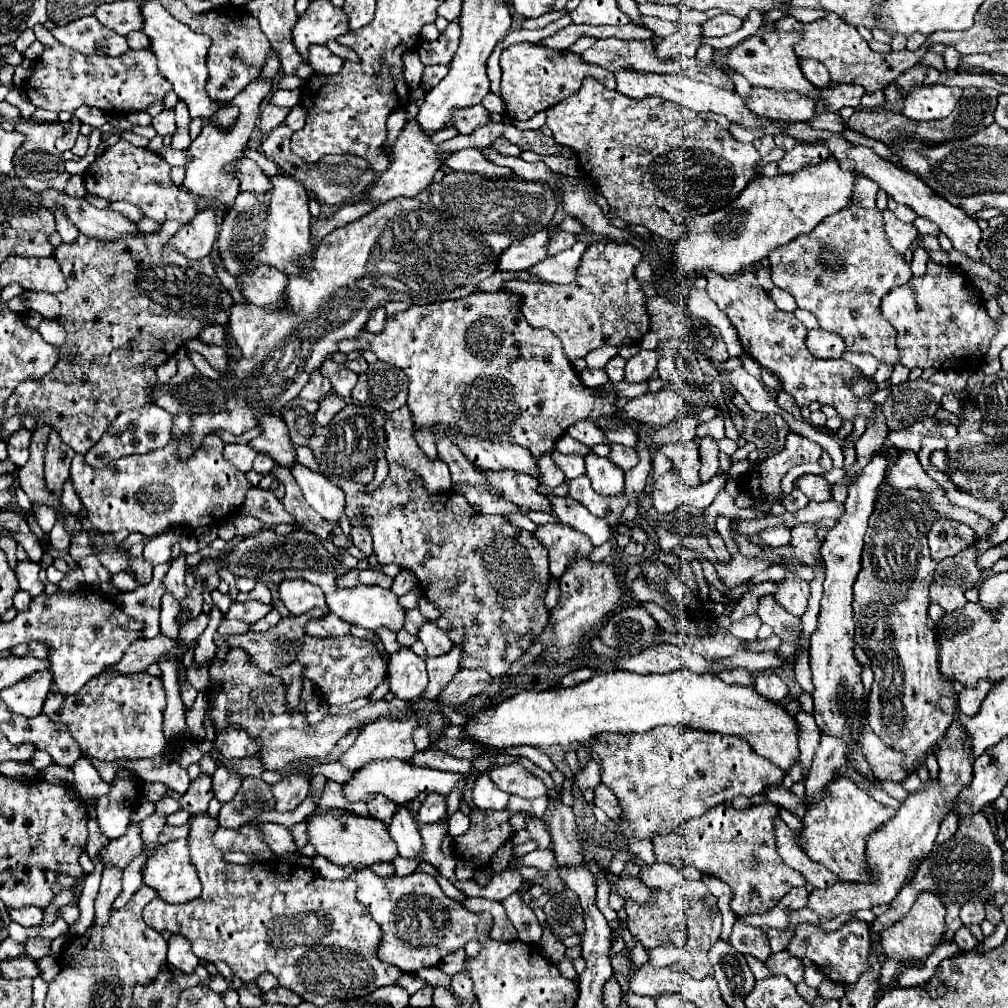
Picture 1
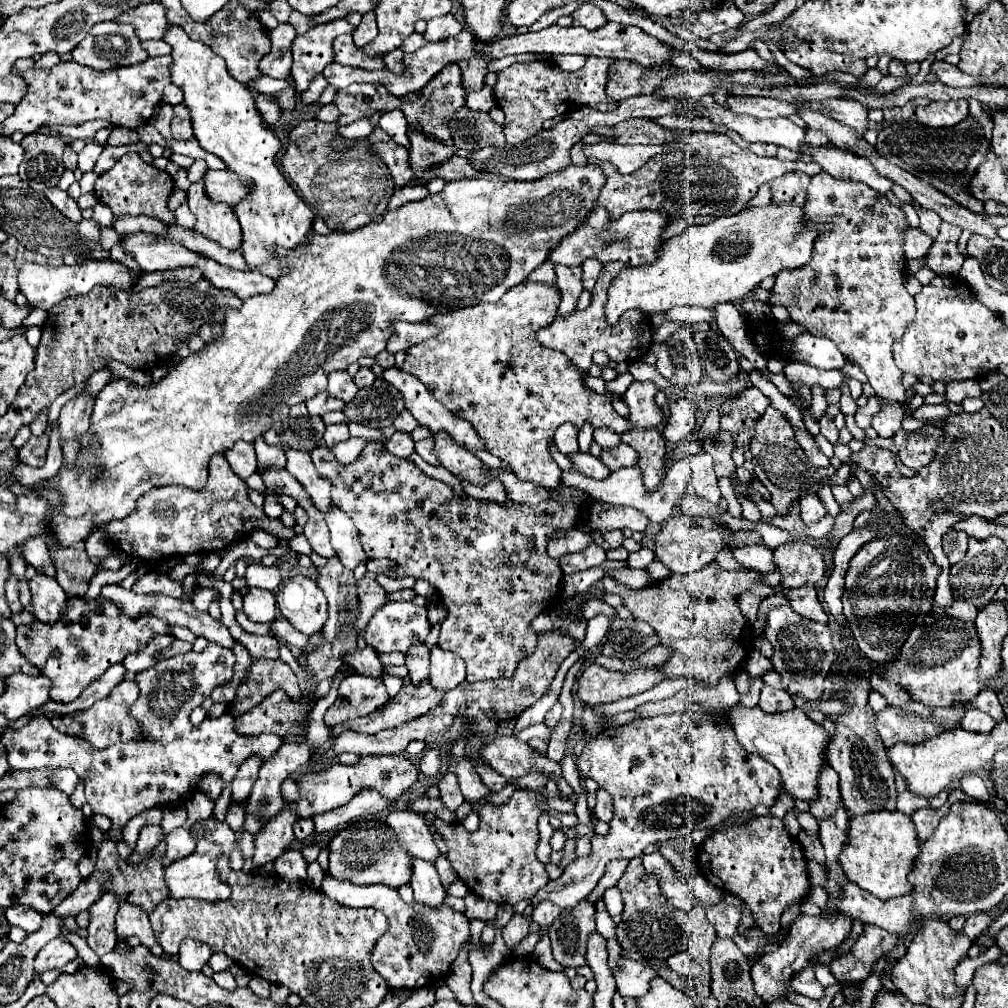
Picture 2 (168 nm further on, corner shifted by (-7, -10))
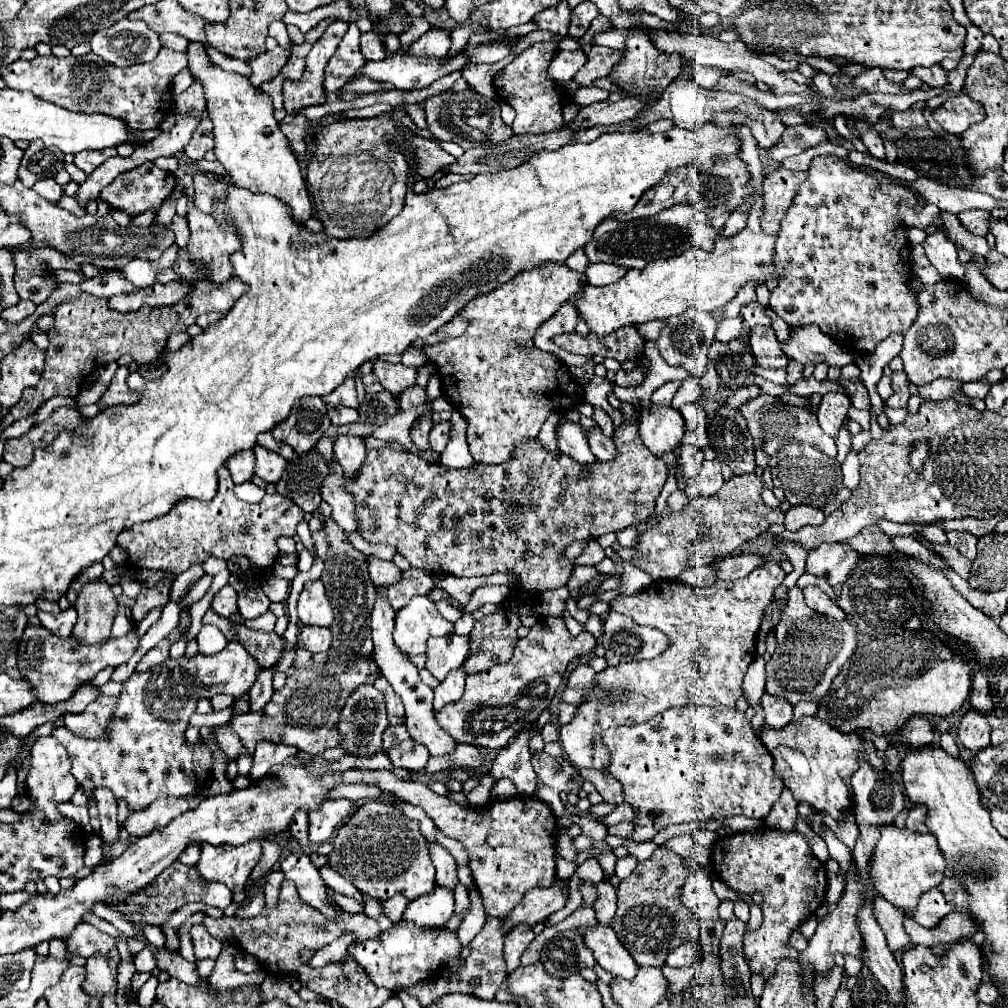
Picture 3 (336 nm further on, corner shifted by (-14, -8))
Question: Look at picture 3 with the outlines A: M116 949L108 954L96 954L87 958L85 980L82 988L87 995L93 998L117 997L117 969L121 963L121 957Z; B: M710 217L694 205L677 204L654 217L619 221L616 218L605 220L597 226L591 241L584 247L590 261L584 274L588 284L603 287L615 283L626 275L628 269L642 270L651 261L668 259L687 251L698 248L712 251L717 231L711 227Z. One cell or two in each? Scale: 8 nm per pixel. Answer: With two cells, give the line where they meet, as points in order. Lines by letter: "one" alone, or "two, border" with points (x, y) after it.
A: one
B: two, border (590, 263), (598, 261), (611, 262), (622, 265), (627, 269)

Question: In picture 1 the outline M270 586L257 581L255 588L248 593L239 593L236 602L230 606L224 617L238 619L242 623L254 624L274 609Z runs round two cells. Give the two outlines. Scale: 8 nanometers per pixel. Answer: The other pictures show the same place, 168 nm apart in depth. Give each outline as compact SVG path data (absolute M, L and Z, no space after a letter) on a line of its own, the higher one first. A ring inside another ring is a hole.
M257 581L255 588L249 591L248 593L239 593L236 598L236 602L245 602L245 601L261 601L261 603L271 604L272 603L272 594L270 586L261 581Z
M256 600L233 602L228 612L224 614L224 617L238 619L246 624L254 624L263 619L273 609L273 605Z

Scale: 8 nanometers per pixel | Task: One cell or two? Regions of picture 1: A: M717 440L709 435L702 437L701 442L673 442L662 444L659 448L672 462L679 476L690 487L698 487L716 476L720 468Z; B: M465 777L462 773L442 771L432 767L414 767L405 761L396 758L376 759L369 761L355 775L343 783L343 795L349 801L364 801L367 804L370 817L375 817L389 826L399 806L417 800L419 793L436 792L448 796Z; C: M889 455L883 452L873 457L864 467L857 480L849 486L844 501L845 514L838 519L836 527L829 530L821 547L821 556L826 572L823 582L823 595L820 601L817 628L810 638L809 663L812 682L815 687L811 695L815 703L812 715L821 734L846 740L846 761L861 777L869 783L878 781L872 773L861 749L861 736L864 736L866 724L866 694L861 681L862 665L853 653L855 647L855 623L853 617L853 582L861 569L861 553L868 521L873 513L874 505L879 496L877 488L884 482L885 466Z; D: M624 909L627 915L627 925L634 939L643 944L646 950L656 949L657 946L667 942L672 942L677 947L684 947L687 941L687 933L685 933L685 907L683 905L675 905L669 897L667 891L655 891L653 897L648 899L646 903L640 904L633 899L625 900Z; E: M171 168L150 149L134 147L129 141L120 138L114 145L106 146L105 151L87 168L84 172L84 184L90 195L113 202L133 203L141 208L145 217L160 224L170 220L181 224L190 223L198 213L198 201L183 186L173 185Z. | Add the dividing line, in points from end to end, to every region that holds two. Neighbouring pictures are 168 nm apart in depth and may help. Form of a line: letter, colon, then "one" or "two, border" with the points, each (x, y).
A: two, border (698, 442), (699, 475), (702, 481)
B: two, border (366, 802), (374, 795), (379, 794), (386, 796), (399, 805)
C: one
D: one
E: one

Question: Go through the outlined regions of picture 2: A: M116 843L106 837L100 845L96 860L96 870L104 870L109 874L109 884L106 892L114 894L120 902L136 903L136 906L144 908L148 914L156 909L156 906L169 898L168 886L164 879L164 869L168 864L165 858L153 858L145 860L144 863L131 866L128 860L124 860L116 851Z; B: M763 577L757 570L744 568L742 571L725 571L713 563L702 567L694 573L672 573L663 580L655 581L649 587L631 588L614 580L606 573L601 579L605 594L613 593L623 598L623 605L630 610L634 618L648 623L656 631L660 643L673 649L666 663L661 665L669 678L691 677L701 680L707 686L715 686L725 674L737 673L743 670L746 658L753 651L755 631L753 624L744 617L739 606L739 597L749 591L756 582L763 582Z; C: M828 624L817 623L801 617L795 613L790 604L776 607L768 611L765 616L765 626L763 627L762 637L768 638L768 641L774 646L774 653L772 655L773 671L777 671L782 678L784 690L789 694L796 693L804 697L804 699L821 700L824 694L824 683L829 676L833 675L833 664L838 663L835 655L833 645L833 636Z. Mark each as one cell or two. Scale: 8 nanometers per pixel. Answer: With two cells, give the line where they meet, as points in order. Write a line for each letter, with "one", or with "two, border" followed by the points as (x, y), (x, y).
A: one
B: one
C: one

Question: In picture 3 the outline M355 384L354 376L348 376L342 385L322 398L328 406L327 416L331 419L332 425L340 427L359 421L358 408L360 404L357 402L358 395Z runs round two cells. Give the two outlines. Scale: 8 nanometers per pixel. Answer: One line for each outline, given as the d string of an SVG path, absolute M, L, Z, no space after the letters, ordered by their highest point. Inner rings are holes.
M354 376L346 377L346 381L343 381L342 385L322 398L323 402L327 406L345 406L358 409L360 404L357 402L358 395L355 384Z
M328 406L327 416L331 419L332 425L340 427L358 422L360 412L358 412L358 409L345 406Z

